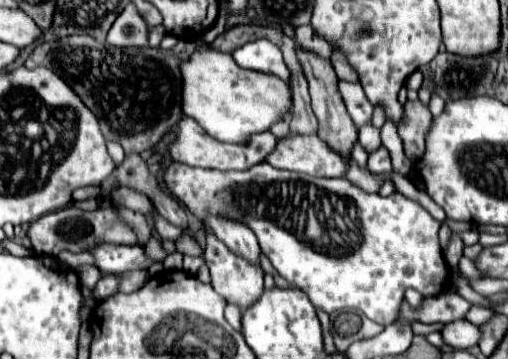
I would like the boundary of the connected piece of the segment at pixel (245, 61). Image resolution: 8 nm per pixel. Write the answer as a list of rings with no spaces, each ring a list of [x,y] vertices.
[[[257,39],[249,41],[243,47],[237,47],[233,51],[233,59],[243,69],[255,69],[261,73],[271,73],[281,77],[291,85],[291,71],[287,69],[281,49],[273,45],[269,39]]]

